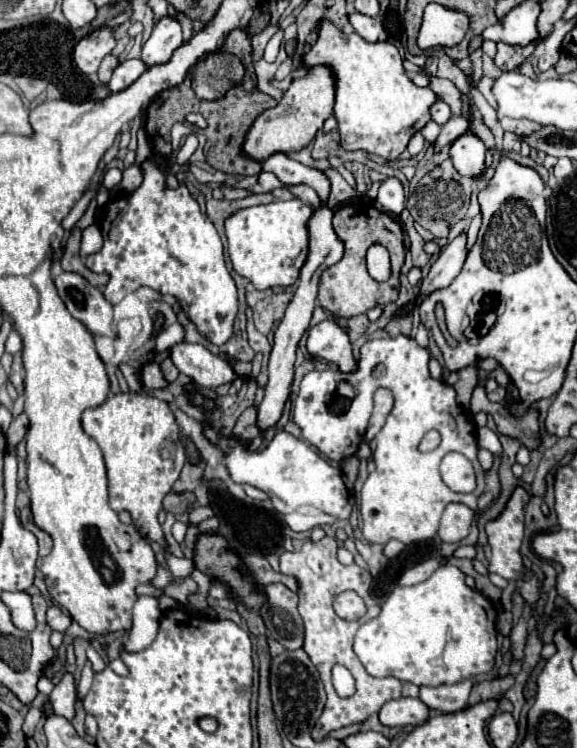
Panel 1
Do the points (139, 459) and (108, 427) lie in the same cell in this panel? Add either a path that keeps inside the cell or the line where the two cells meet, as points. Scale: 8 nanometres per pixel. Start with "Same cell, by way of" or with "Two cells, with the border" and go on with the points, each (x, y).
Same cell, by way of (126, 431), (109, 425)

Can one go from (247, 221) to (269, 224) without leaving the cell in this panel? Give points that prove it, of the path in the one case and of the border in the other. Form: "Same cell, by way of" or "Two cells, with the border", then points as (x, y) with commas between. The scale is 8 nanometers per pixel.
Same cell, by way of (259, 226)

